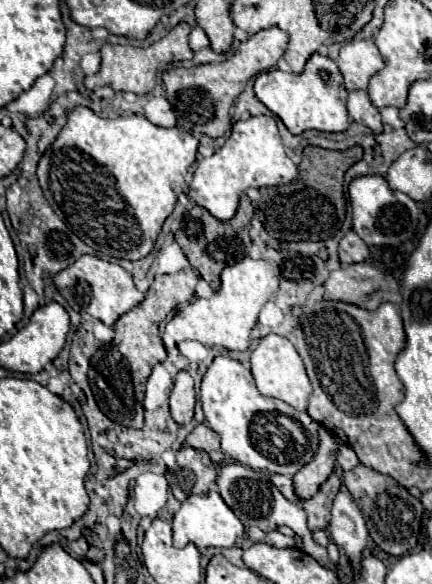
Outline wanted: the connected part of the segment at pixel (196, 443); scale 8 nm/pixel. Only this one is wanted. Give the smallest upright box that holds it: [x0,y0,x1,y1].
[186,424,224,462]

